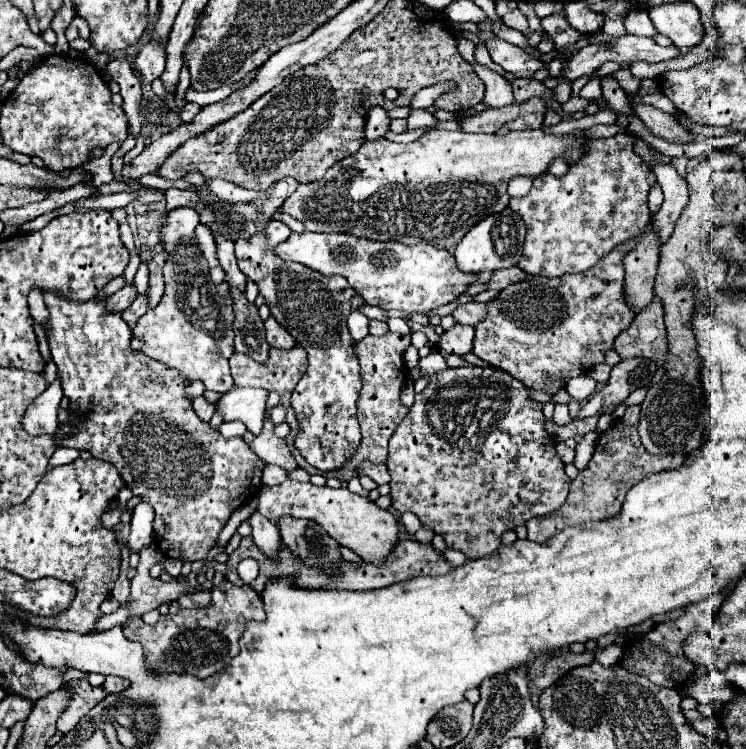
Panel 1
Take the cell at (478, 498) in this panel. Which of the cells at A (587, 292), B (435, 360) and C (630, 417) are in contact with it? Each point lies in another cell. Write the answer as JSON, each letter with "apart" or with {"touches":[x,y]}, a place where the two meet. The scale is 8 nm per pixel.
{"A":{"touches":[510,374]},"B":{"touches":[440,370]},"C":{"touches":[563,503]}}

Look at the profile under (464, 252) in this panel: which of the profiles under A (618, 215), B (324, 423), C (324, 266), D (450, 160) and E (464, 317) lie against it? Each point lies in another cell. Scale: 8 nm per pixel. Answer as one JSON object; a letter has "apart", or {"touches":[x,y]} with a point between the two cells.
{"A":{"touches":[525,233]},"B":"apart","C":{"touches":[460,268]},"D":{"touches":[475,225]},"E":"apart"}

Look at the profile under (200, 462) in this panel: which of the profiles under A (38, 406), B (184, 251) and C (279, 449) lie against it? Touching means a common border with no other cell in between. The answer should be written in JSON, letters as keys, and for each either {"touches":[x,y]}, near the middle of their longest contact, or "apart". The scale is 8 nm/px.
{"A":{"touches":[61,386]},"B":{"touches":[154,358]},"C":{"touches":[256,454]}}

